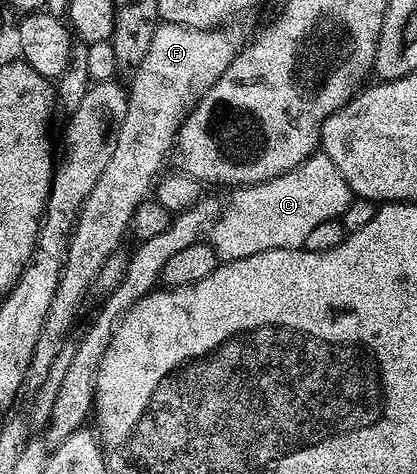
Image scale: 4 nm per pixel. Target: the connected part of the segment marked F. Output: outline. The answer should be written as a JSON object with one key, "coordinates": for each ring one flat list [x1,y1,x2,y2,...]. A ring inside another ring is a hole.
{"coordinates":[[161,22,146,55,134,68,136,77,132,87,127,88,128,112,116,134,114,153,110,153,110,161,106,169,102,169,98,185,90,189,84,206,76,216,76,226,72,229,68,252,64,255,64,267,60,270,58,289,54,293,54,301,50,301,50,313,46,313,38,343,34,345,26,380,29,392,36,391,46,380,50,365,66,338,64,330,75,315,76,306,83,301,88,289,93,288,102,265,120,249,124,234,129,234,134,209,149,198,156,173,164,158,167,155,169,158,185,115,212,83,226,73,239,53,242,40,234,32,224,30,228,29,203,31]]}

